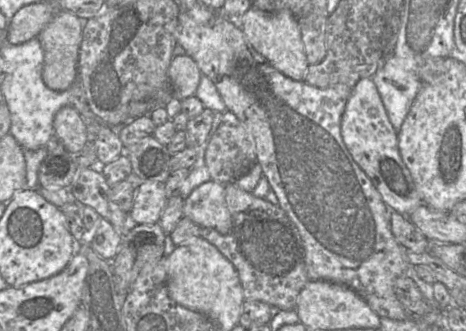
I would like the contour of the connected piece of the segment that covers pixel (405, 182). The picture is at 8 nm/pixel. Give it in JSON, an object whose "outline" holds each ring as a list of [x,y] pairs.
{"outline":[[[361,79],[352,88],[341,120],[341,135],[353,160],[371,179],[391,211],[408,216],[423,205],[421,194],[400,155],[398,133],[388,118],[372,79]]]}

